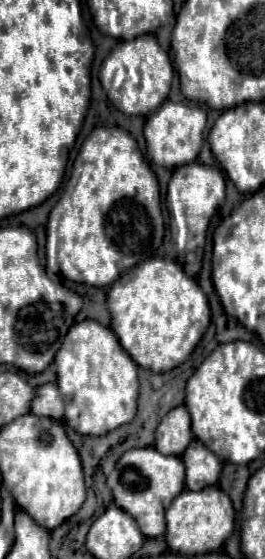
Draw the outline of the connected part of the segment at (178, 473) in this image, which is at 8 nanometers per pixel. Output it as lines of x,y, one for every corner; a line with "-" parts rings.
133,448
125,452
107,476
107,484
113,492
113,500
119,508
135,518
139,530
147,538
165,534
165,510
171,500
185,488
185,468
179,456
163,456
155,448

